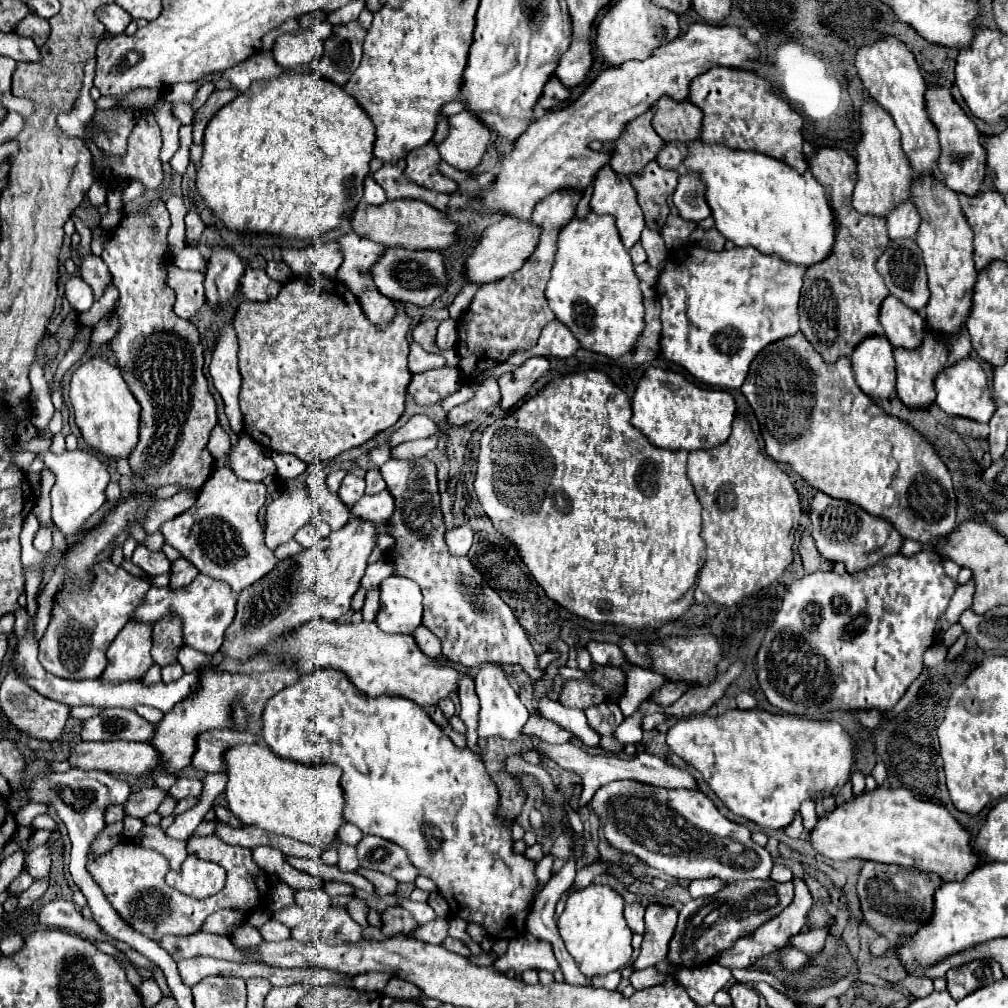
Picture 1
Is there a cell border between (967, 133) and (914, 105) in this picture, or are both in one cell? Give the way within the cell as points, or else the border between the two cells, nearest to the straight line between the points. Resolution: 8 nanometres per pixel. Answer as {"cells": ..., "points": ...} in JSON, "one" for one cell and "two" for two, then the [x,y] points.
{"cells":"two","points":[[928,83],[924,95],[925,110],[928,114],[928,119],[937,129],[940,144],[940,156],[937,160],[936,173]]}

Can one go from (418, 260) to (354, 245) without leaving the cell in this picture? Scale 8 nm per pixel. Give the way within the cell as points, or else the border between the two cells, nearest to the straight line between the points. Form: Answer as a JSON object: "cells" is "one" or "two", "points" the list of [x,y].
{"cells":"two","points":[[370,274],[371,266],[381,257],[381,254],[383,254],[385,248]]}

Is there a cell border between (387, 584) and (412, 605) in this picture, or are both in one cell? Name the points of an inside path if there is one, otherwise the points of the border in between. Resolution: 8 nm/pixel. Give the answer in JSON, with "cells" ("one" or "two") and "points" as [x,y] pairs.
{"cells":"one","points":[[411,606]]}

